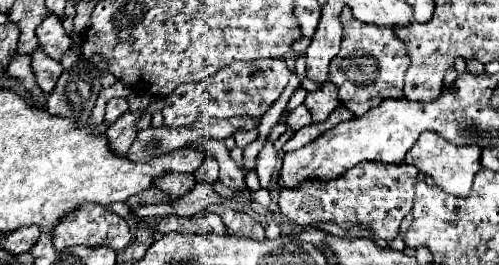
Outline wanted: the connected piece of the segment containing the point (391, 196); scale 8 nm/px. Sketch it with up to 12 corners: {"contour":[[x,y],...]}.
{"contour":[[361,162],[281,188],[301,228],[333,222],[393,240],[419,170]]}

